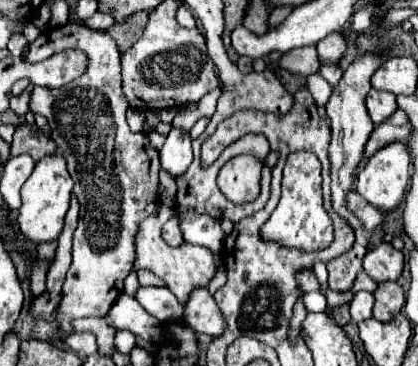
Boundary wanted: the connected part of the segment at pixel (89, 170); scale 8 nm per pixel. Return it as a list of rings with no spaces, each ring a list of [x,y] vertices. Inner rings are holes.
[[[71,22],[70,28],[64,26],[64,28],[52,28],[42,32],[30,44],[26,60],[34,64],[66,48],[82,48],[84,52],[90,52],[90,66],[86,74],[56,90],[34,88],[30,96],[30,110],[46,116],[52,140],[56,142],[60,154],[68,162],[68,172],[74,178],[74,194],[80,200],[80,220],[72,240],[72,264],[62,286],[62,302],[56,308],[56,320],[54,320],[56,330],[60,332],[60,340],[64,340],[68,334],[74,332],[72,320],[88,318],[88,316],[106,316],[114,300],[124,292],[124,278],[128,276],[134,264],[136,228],[144,218],[148,218],[158,208],[156,190],[158,190],[158,170],[160,170],[158,152],[150,146],[148,136],[144,132],[132,134],[126,124],[124,114],[128,108],[128,100],[122,92],[120,52],[116,48],[116,42],[106,32],[92,30],[84,23]]]

